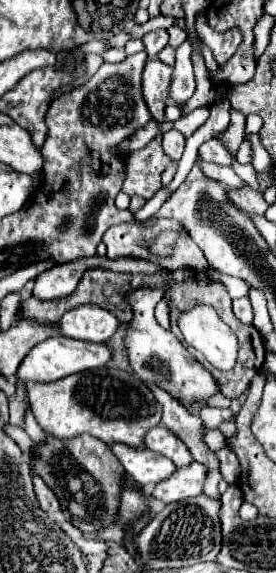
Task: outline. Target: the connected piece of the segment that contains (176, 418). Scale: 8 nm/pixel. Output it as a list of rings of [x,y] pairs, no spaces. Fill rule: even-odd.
[[[150,386],[150,390],[154,392],[156,400],[164,408],[162,424],[188,446],[188,450],[190,450],[190,454],[196,462],[202,462],[210,468],[210,476],[206,478],[204,494],[218,498],[220,496],[218,494],[218,482],[222,480],[222,476],[220,476],[220,470],[218,470],[216,452],[212,452],[204,442],[202,420],[198,416],[190,414],[186,408],[182,408],[172,396],[168,396],[168,392],[162,392],[160,388],[154,388],[154,386]]]

